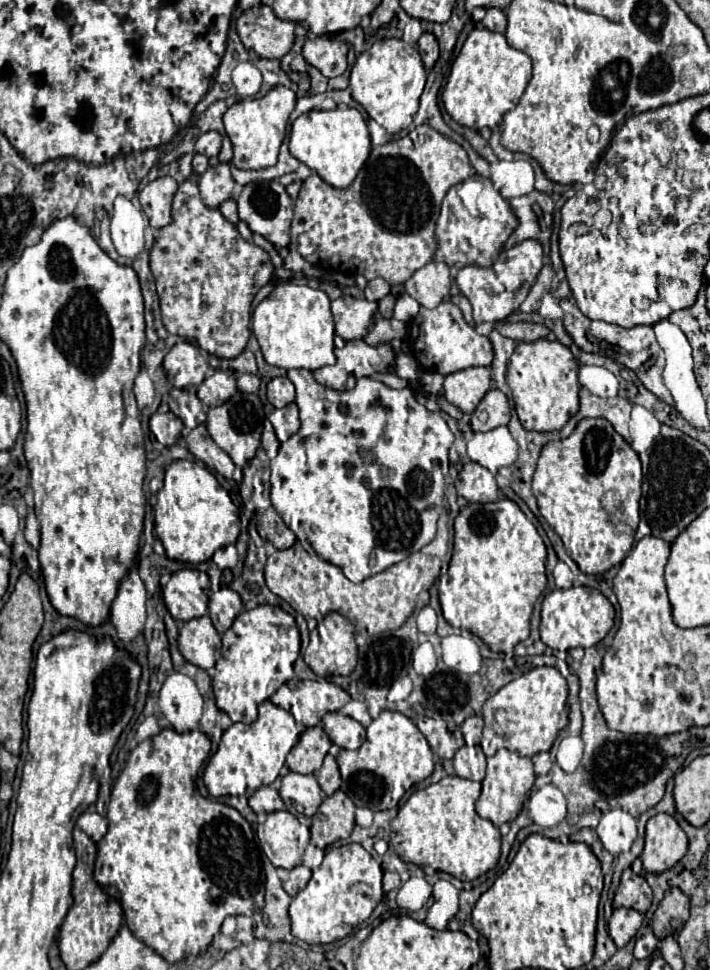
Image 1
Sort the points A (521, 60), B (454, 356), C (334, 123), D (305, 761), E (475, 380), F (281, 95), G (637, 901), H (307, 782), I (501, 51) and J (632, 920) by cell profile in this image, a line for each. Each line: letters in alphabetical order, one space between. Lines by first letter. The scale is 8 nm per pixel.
A I
B
C
D
E
F
G
H
J

